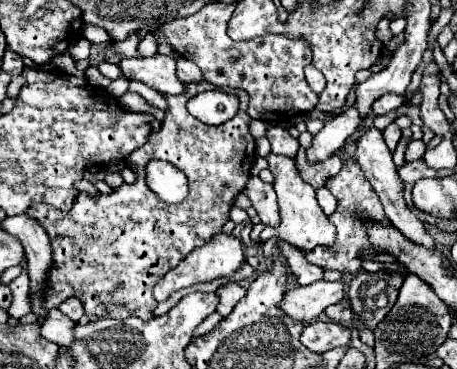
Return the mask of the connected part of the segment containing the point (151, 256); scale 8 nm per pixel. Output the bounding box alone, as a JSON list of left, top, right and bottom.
[28,81,256,321]

